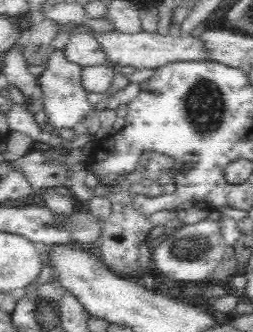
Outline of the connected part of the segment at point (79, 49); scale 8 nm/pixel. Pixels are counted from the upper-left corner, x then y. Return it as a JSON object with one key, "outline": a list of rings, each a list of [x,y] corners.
{"outline":[[[80,24],[76,28],[78,31],[69,37],[69,43],[64,49],[66,59],[80,65],[83,69],[89,66],[109,66],[106,51],[94,38],[90,28],[86,27],[86,24]]]}

